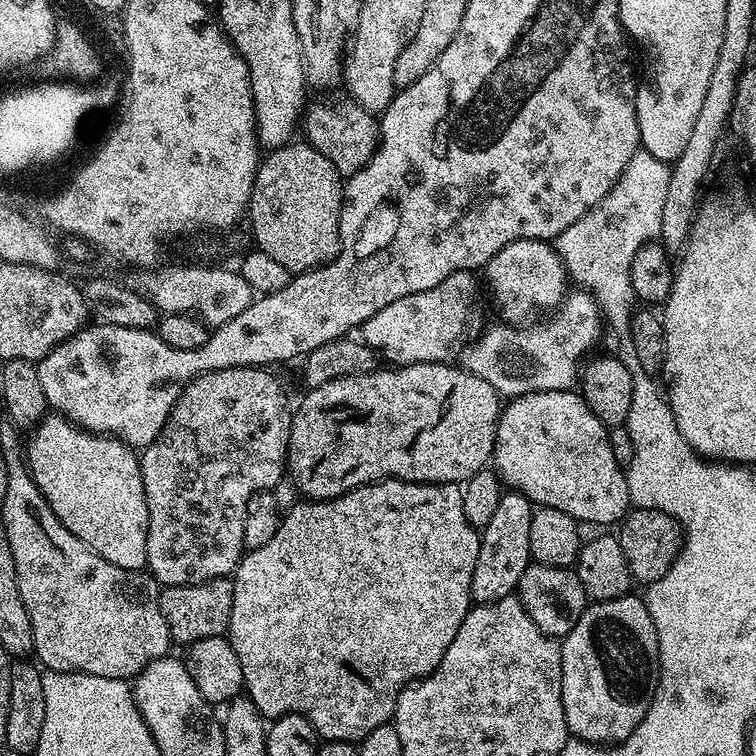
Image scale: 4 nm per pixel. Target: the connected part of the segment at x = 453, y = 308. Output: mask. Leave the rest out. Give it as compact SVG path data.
M472 272L450 274L438 286L398 298L362 325L363 343L396 366L448 362L465 343L464 335L476 320L476 280Z

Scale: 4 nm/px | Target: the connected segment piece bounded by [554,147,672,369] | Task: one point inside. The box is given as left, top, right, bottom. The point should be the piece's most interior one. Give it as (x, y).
(597, 251)

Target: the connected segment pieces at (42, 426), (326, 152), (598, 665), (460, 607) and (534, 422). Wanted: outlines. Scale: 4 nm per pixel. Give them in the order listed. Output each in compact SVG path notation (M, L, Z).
M59 414L45 415L31 436L28 448L26 444L28 471L32 473L38 490L42 490L50 510L54 510L54 514L66 526L66 530L70 530L70 534L86 542L86 546L106 558L106 562L124 568L127 572L139 573L139 568L143 569L148 562L148 507L142 486L139 455L116 437L86 432Z
M351 99L344 100L320 100L317 104L309 103L302 116L302 130L304 128L303 139L311 148L316 148L335 166L341 177L347 178L358 174L370 162L370 158L376 153L376 148L380 145L380 126L377 117L373 113L367 112L360 104Z
M635 594L589 603L577 624L563 637L560 649L562 706L569 733L587 743L601 746L624 741L647 714L648 707L656 697L656 679L660 677L660 651L647 603L641 597L639 600Z
M395 478L377 480L374 484L363 484L361 488L355 488L352 492L336 496L333 500L297 502L292 509L283 513L274 538L270 538L270 542L266 542L266 546L245 551L244 555L240 557L240 563L236 565L234 579L232 580L234 606L230 614L226 639L234 646L234 654L238 654L238 662L242 662L244 692L248 699L254 702L254 706L260 711L261 716L273 721L277 720L279 716L285 716L287 712L296 712L300 716L305 716L311 722L317 737L324 740L350 740L353 742L364 740L366 734L370 734L370 730L378 730L378 726L389 723L395 717L396 703L400 697L400 691L413 682L423 680L440 665L446 650L450 650L450 642L454 642L454 634L458 634L458 626L462 626L469 608L473 607L474 604L472 599L472 579L474 578L474 566L478 562L480 532L470 522L466 522L466 510L462 510L463 497L463 491L455 484L416 484L412 480L397 480Z
M579 391L527 392L525 396L509 399L503 405L496 427L492 460L496 475L509 489L521 492L533 505L557 508L585 525L615 525L623 521L630 511L625 469L614 458L614 450L610 450L608 429L590 410L590 406L586 406Z

